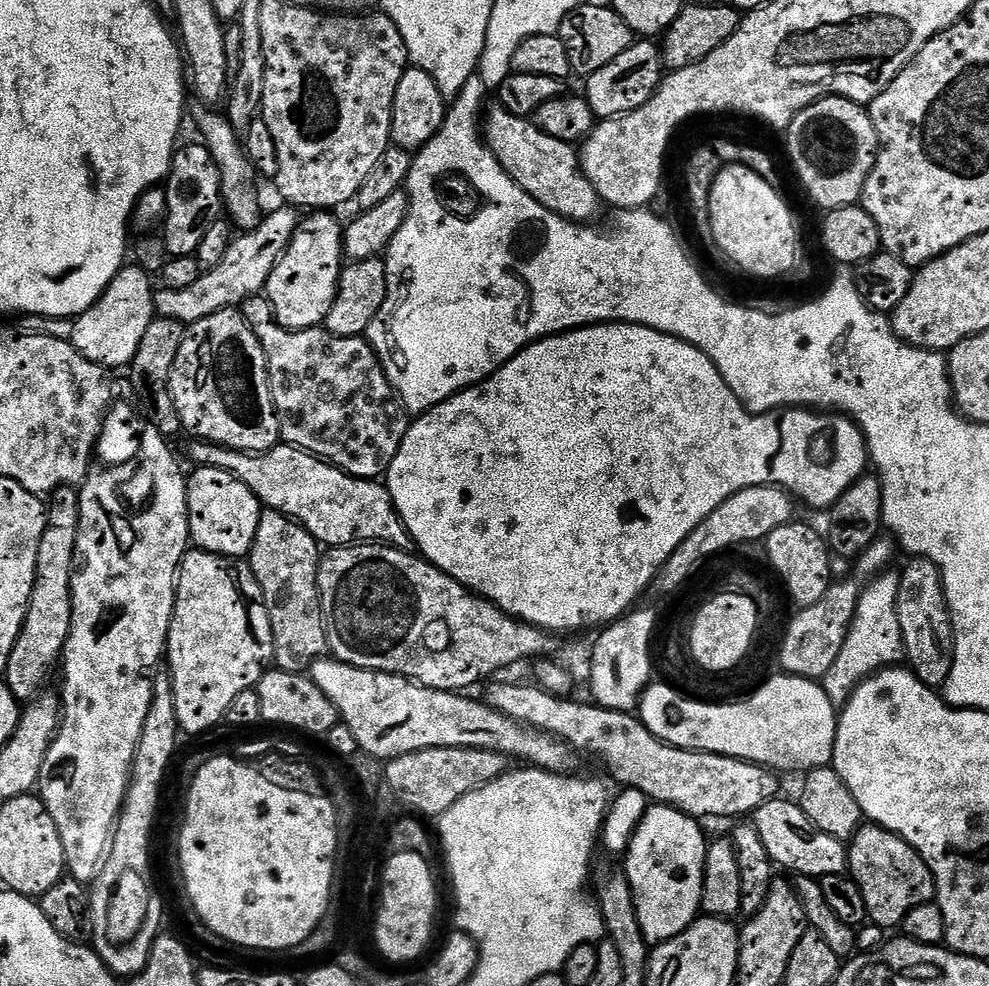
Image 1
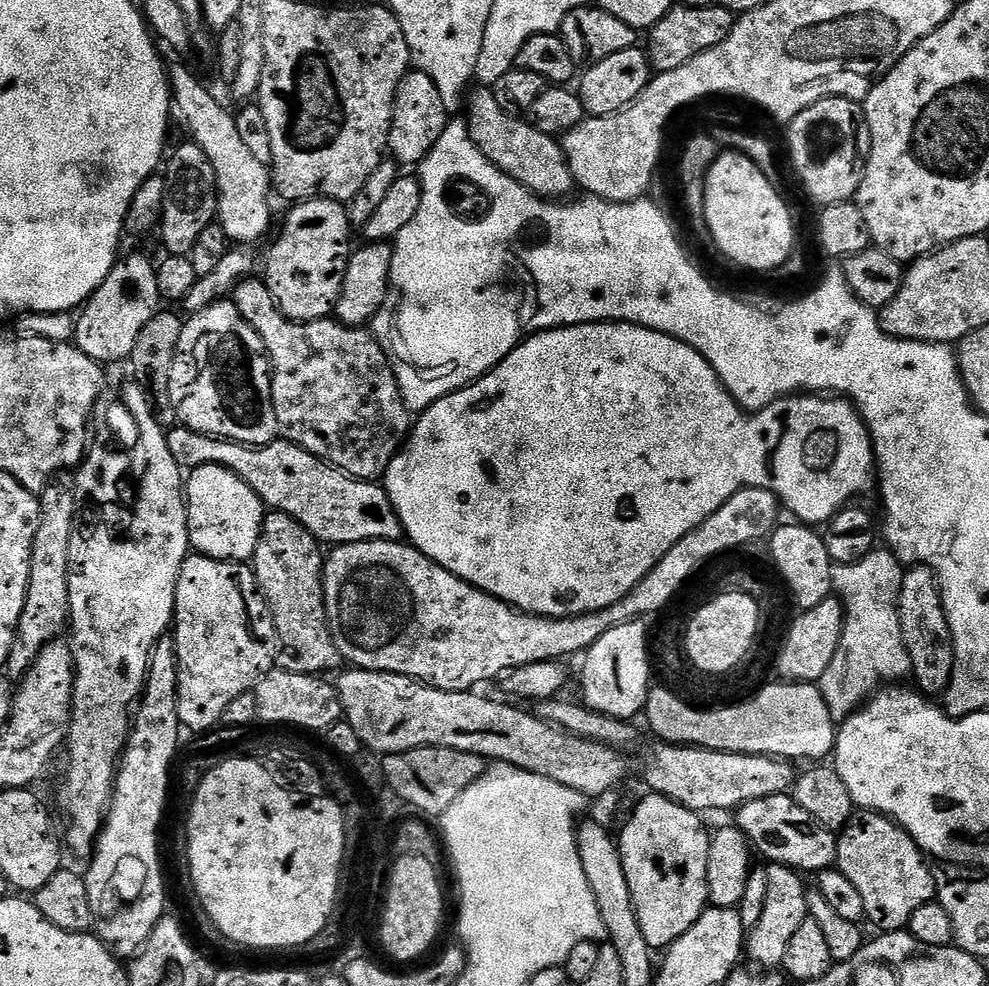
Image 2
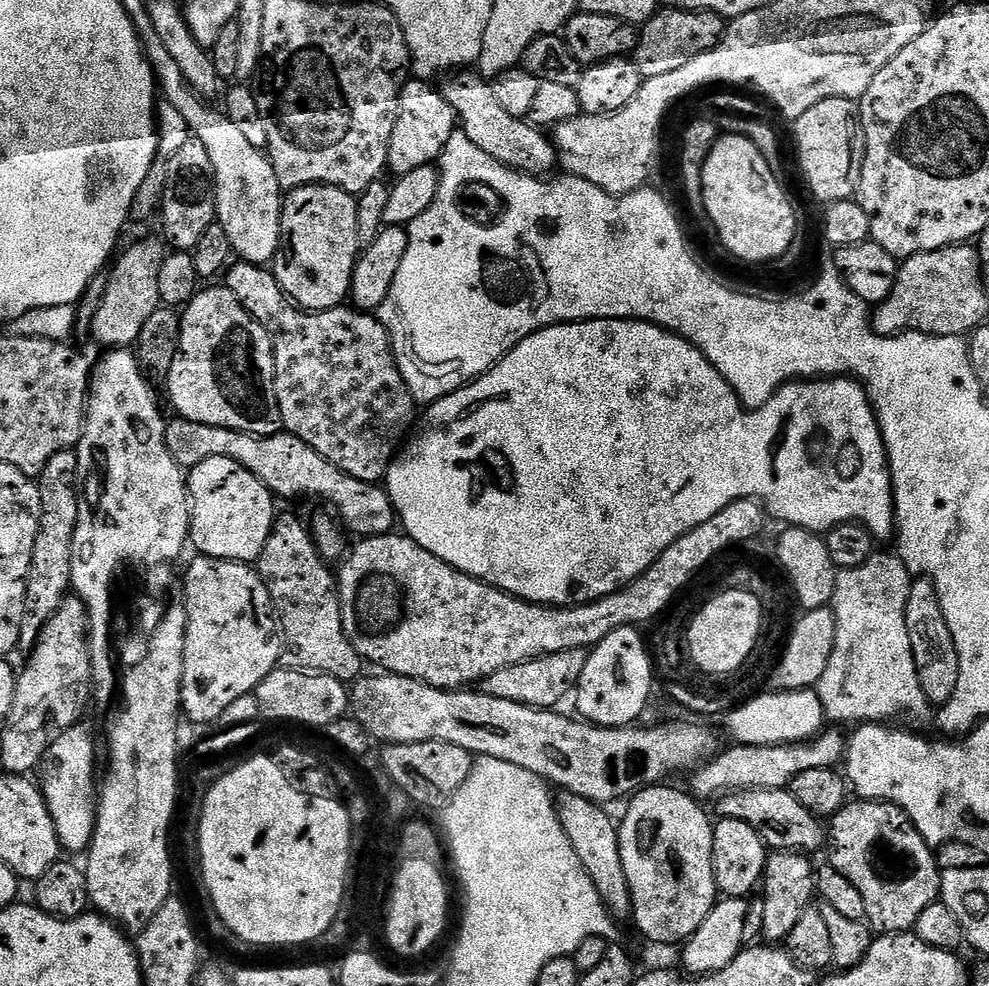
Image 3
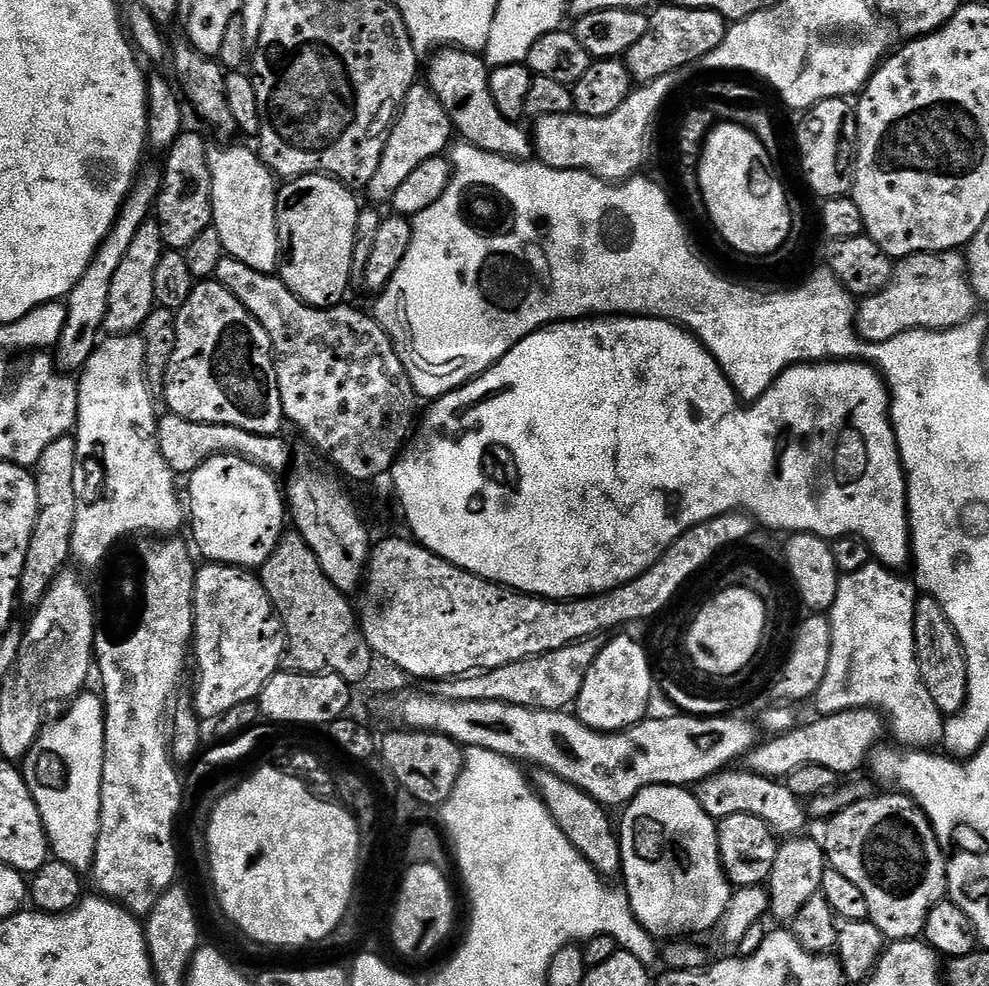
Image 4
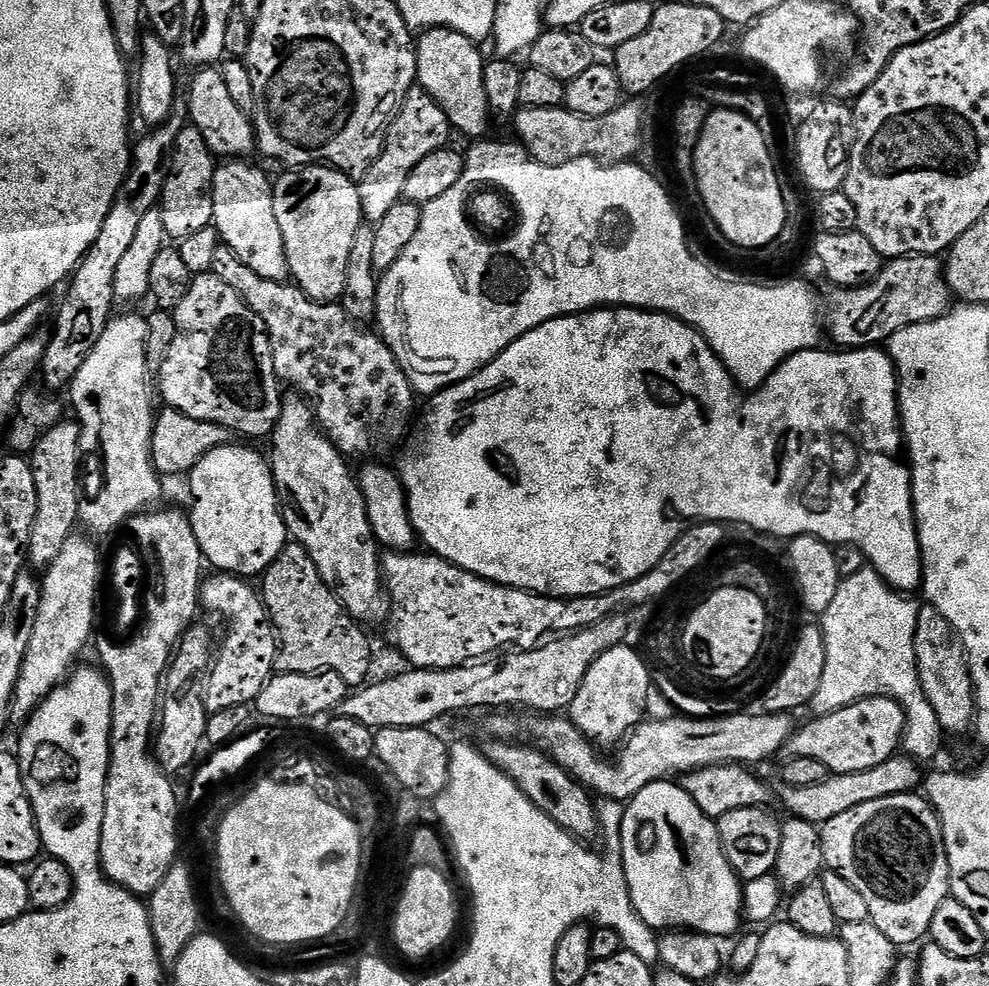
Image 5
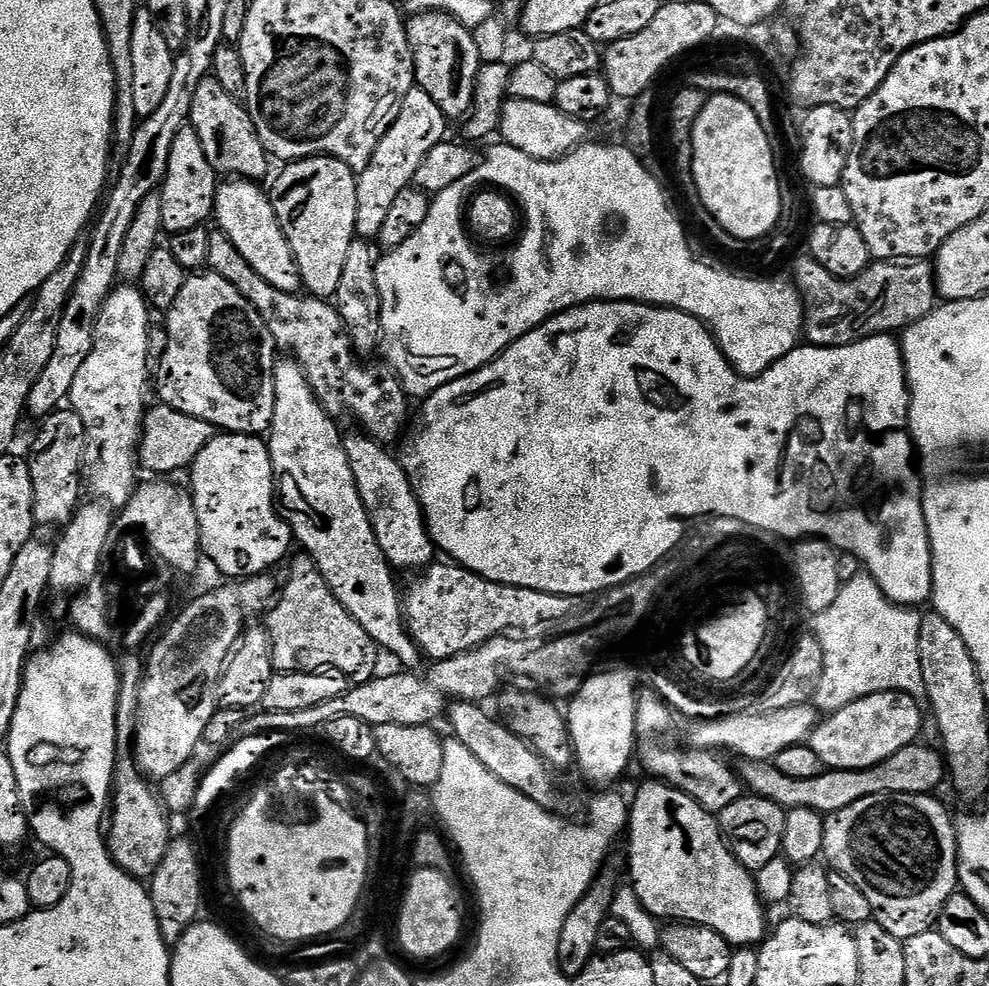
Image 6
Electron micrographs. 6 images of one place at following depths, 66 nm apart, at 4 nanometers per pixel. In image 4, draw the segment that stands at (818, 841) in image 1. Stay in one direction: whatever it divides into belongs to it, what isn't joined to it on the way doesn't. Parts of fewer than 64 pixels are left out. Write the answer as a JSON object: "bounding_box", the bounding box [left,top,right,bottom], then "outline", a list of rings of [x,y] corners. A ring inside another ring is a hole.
{"bounding_box":[694,770,808,838],"outline":[[[736,770],[718,772],[715,776],[706,778],[700,784],[695,785],[694,793],[702,806],[702,810],[712,816],[713,820],[717,822],[725,820],[726,818],[730,818],[730,814],[754,814],[754,818],[760,818],[762,822],[766,822],[777,837],[791,838],[795,835],[801,835],[805,831],[804,826],[806,822],[808,823],[805,805],[794,794],[790,793],[785,783],[768,779],[765,776],[754,776],[751,774],[739,776],[738,773],[732,771]]]}

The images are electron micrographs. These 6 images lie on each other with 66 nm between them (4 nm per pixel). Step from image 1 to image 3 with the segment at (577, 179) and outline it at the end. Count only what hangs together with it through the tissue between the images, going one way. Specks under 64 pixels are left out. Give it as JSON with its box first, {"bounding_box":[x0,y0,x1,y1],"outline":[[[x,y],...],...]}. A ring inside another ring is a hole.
{"bounding_box":[442,70,558,178],"outline":[[[464,70],[459,74],[453,75],[452,81],[448,85],[443,85],[442,91],[446,102],[450,102],[450,106],[456,111],[459,131],[466,134],[466,138],[470,138],[470,142],[474,142],[474,146],[478,146],[478,150],[482,150],[482,154],[490,154],[490,158],[494,158],[500,164],[505,164],[508,168],[514,168],[518,172],[527,172],[529,176],[544,178],[549,175],[548,172],[558,164],[558,154],[554,149],[553,143],[548,140],[543,131],[539,128],[533,128],[527,119],[519,120],[513,118],[511,114],[506,114],[506,110],[502,110],[502,105],[498,103],[498,98],[494,98],[494,90],[491,83],[483,76],[472,70]]]}

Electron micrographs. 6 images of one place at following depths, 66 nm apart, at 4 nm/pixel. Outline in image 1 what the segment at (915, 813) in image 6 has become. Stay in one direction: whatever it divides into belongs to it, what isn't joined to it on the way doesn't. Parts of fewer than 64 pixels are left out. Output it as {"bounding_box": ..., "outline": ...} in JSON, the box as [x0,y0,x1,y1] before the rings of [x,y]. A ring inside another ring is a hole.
{"bounding_box":[847,822,936,930],"outline":[[[868,822],[852,836],[850,843],[847,845],[847,853],[847,871],[850,873],[853,882],[858,886],[858,890],[862,890],[862,898],[866,898],[868,920],[875,927],[881,930],[887,930],[887,928],[899,929],[903,925],[906,914],[910,914],[910,910],[914,910],[914,906],[922,906],[935,901],[936,877],[932,875],[924,859],[901,836],[895,836],[890,830]]]}

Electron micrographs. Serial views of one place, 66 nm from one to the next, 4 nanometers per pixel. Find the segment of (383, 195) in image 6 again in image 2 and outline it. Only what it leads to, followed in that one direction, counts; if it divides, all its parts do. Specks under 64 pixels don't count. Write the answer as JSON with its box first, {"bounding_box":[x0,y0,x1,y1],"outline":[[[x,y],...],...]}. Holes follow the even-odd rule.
{"bounding_box":[388,71,450,165],"outline":[[[409,71],[396,91],[396,101],[392,111],[392,129],[388,135],[388,152],[396,164],[419,165],[428,156],[432,144],[442,138],[442,132],[450,119],[450,113],[442,104],[441,95],[434,82],[422,72]]]}

